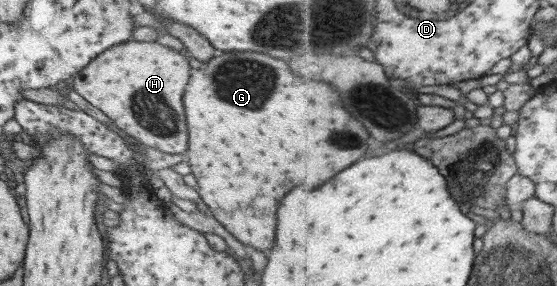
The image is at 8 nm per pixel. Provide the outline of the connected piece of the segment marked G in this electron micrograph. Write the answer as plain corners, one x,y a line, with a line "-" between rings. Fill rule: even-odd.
217,52
200,68
192,68
182,104
188,128
188,152
183,155
196,178
202,202
236,240
256,250
272,248
274,210
290,188
300,184
322,186
368,150
370,132
342,106
340,92
334,86
298,78
282,60
258,52

